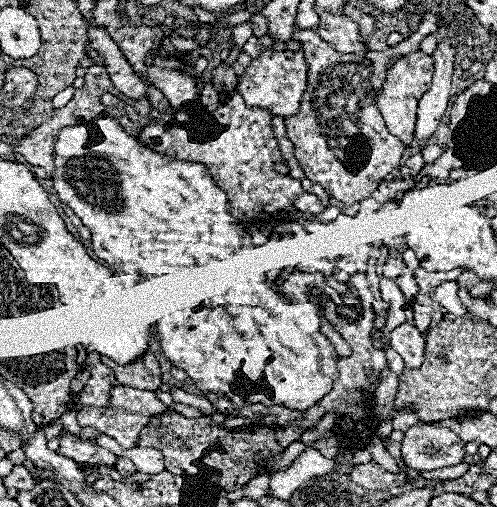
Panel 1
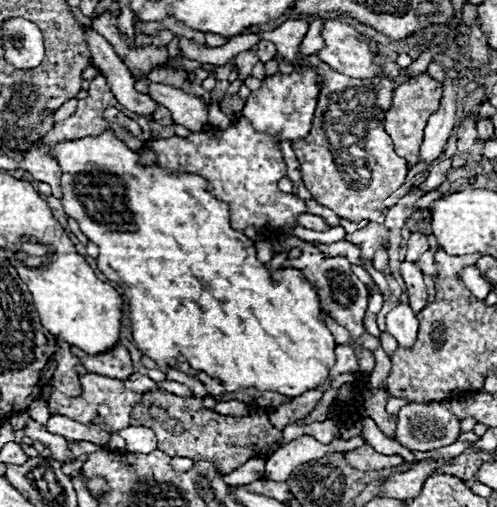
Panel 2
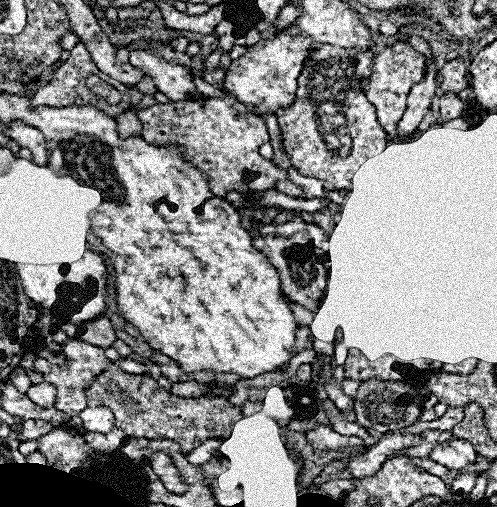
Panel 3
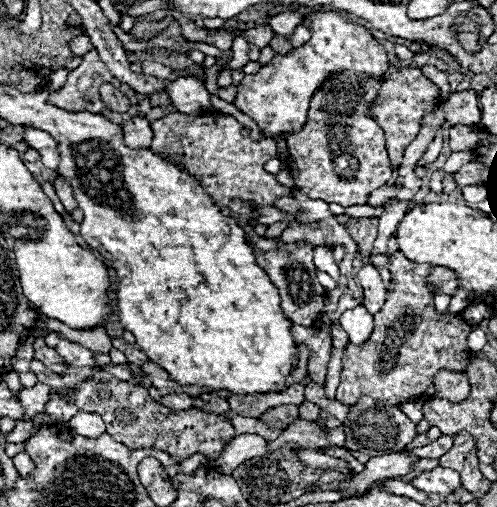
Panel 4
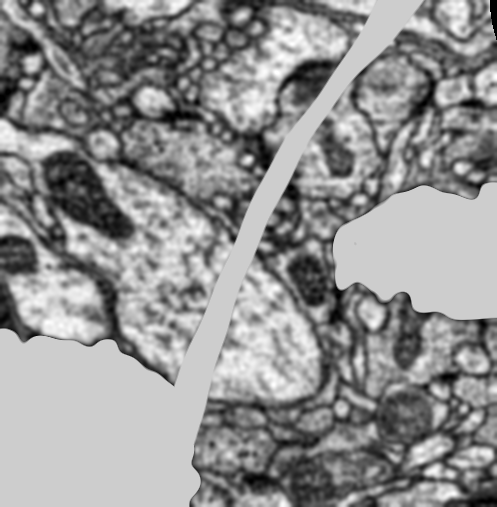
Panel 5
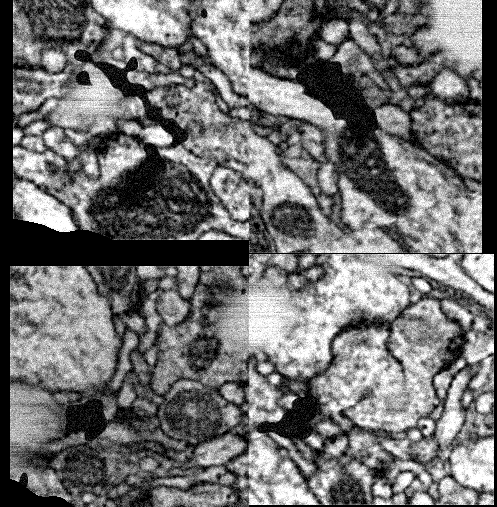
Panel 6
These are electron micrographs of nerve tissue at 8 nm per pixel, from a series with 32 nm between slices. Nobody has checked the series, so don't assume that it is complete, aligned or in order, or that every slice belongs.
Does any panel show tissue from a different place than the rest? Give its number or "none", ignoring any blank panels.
none

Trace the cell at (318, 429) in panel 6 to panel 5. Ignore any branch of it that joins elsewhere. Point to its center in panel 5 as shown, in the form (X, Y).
(283, 206)

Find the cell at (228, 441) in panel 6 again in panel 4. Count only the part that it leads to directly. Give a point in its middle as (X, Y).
(381, 468)

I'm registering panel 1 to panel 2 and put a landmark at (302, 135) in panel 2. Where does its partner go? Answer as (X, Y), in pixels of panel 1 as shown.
(294, 113)

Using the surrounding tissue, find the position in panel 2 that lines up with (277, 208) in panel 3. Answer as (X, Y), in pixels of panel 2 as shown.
(296, 240)

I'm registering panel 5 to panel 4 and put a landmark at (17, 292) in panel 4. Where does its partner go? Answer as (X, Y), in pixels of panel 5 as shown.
(12, 320)

